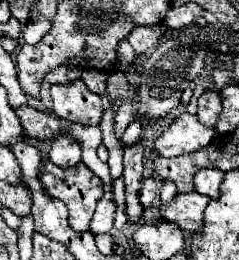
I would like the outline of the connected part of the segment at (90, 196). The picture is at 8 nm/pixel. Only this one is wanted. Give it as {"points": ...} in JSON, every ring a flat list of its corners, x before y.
{"points":[[46,160,44,166,42,166,42,172,40,172,40,182,44,186,44,192,48,192,50,198,60,198,66,204,66,208,68,208,68,224,76,232,88,230,94,208,96,208,98,200,104,194,102,180,98,176,94,176,82,162,78,166,70,166,70,168,58,168,56,164]]}

